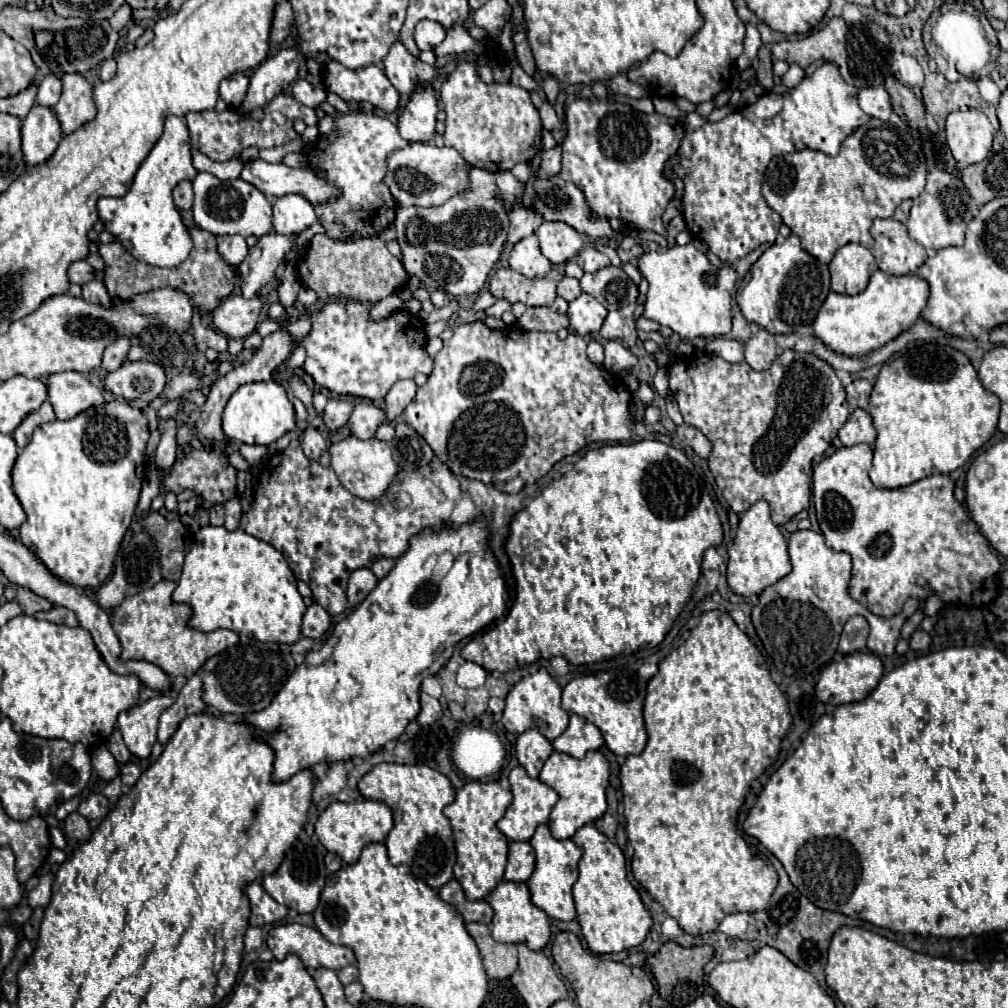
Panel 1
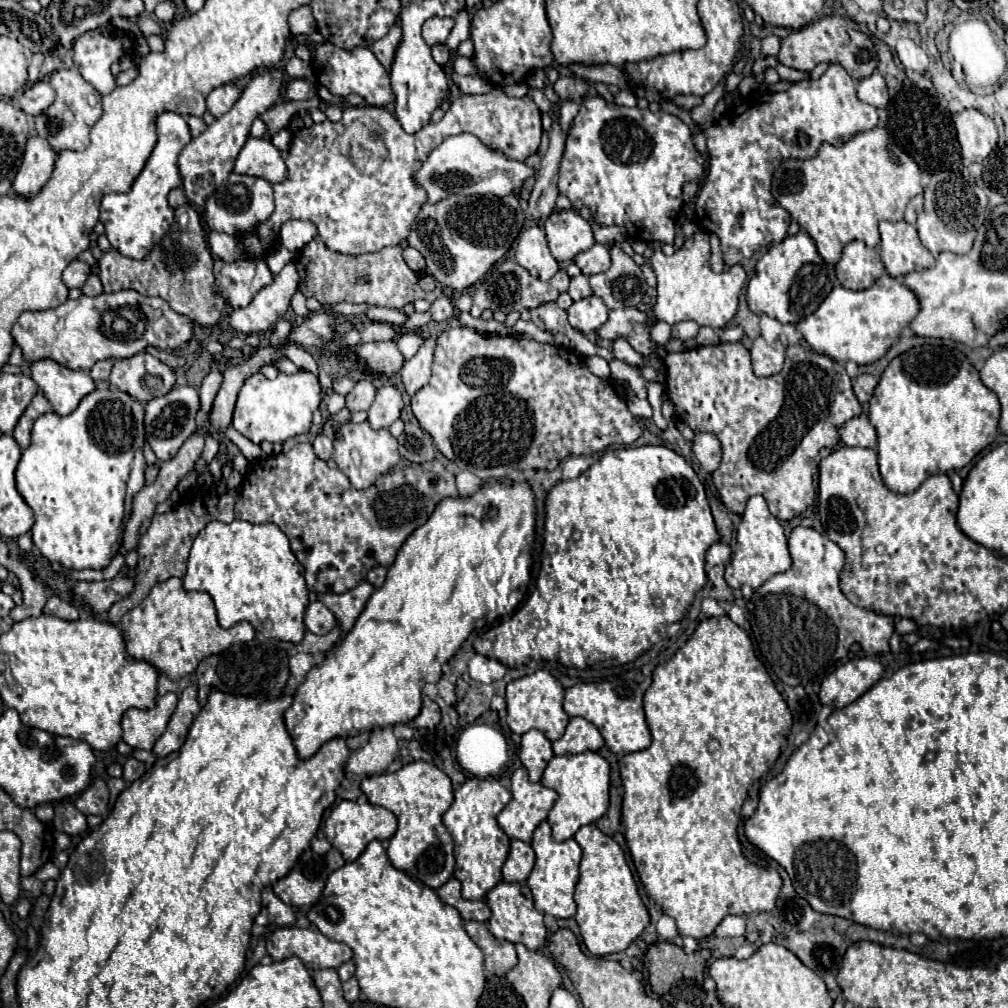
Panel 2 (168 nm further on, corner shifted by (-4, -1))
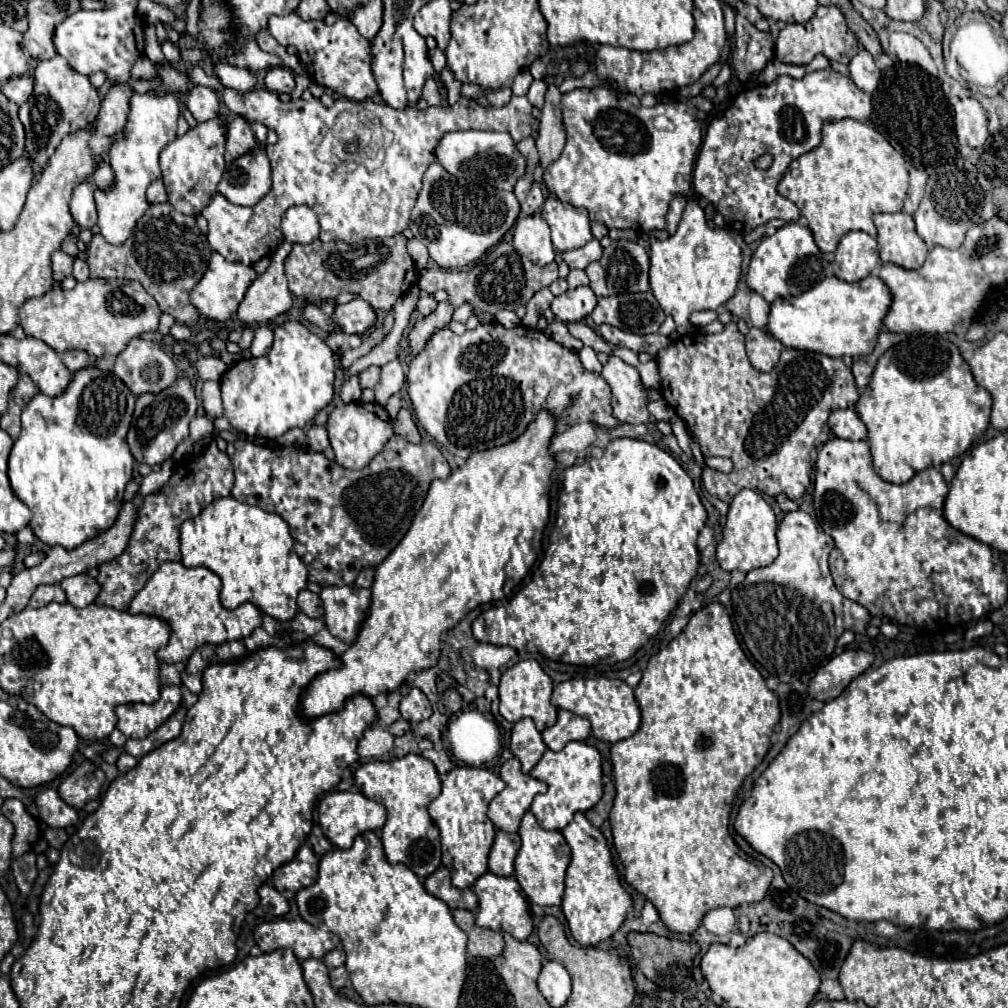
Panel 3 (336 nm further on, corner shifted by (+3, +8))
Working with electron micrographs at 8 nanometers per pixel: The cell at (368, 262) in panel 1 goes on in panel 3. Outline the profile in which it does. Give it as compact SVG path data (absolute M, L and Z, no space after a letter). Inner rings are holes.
M401 234L393 238L367 240L361 244L323 244L321 240L313 240L311 244L293 244L293 250L285 260L289 290L297 298L317 304L321 300L335 300L341 292L353 292L369 302L377 312L391 310L391 306L413 286L409 280L413 270L415 264L407 254L405 238Z

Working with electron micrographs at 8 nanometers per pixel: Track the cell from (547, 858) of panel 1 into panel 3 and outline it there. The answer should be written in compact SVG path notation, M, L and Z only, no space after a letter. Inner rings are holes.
M527 812L523 816L519 836L521 836L521 848L515 858L517 882L521 884L529 902L533 900L533 904L539 904L539 906L559 906L565 892L565 872L571 862L569 844L565 842L561 832L543 830L537 818L533 816L533 812Z

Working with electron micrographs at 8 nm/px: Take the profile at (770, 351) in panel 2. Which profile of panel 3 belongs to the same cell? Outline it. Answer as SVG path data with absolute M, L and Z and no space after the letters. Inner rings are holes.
M751 328L749 334L745 336L745 348L753 368L769 372L779 362L779 352L783 350L783 344L769 332L761 328Z

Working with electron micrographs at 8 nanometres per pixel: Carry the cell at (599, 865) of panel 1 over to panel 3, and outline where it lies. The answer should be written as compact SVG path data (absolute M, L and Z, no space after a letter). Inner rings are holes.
M575 814L571 824L567 824L561 834L571 846L571 864L565 876L565 894L561 908L573 938L581 946L595 946L601 940L611 938L621 928L625 916L633 908L633 900L619 880L619 872L615 868L605 836L585 818L585 814Z

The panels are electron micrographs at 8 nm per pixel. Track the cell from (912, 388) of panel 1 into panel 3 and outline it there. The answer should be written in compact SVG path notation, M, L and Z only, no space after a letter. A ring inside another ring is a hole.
M915 334L879 358L855 410L869 430L867 440L877 474L891 484L903 484L929 466L941 468L943 462L961 456L985 434L991 394L975 382L953 342Z

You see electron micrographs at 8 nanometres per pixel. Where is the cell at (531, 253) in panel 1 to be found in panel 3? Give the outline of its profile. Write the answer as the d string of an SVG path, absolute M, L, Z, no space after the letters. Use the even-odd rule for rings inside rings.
M539 214L523 216L515 222L513 248L539 266L547 266L555 258L549 226Z

